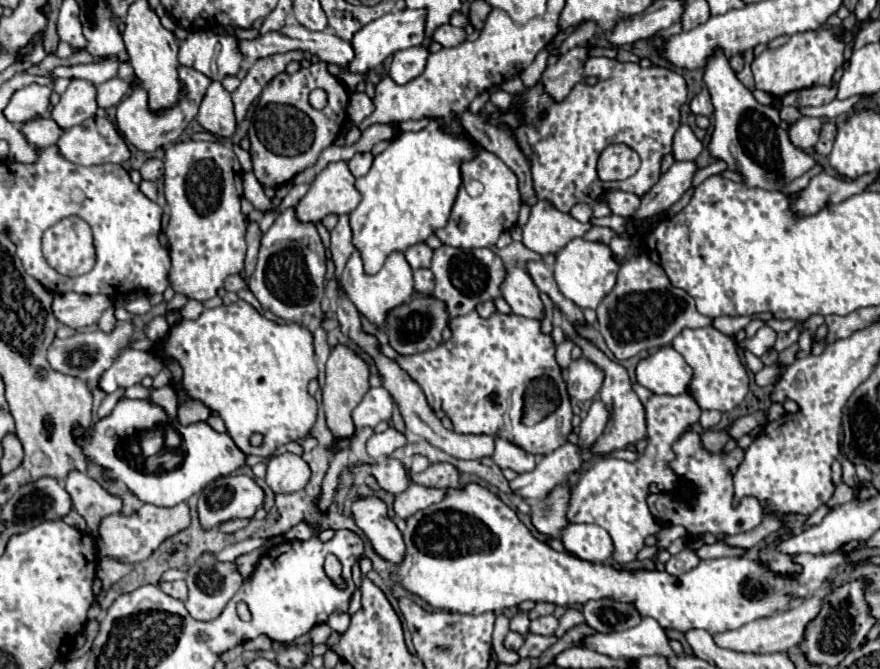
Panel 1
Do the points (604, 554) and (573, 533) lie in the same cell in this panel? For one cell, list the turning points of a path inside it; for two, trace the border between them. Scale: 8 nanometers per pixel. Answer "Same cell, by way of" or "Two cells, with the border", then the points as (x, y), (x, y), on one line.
Same cell, by way of (582, 554)

